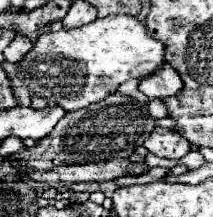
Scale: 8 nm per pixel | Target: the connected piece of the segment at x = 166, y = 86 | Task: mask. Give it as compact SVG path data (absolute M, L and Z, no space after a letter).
M168 62L164 66L160 66L160 70L156 70L156 74L148 74L148 78L140 78L140 92L146 94L150 100L168 98L168 96L176 94L180 90L180 86L182 86L182 80Z

